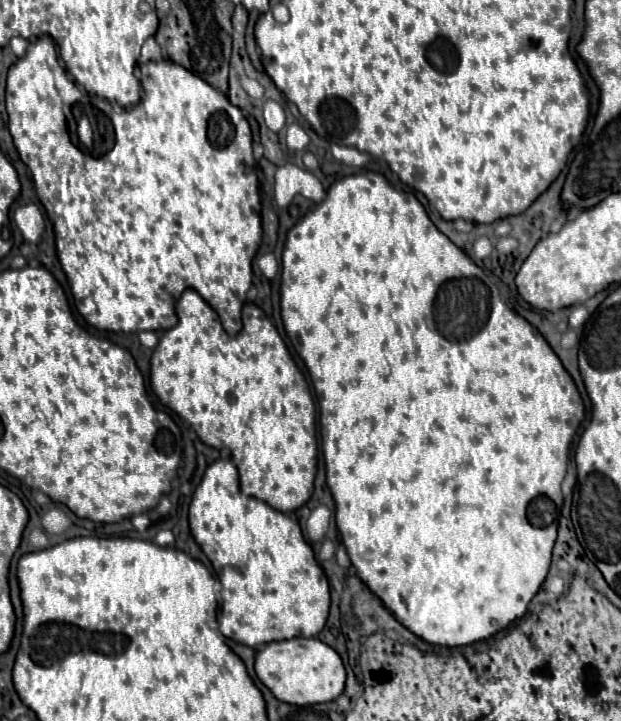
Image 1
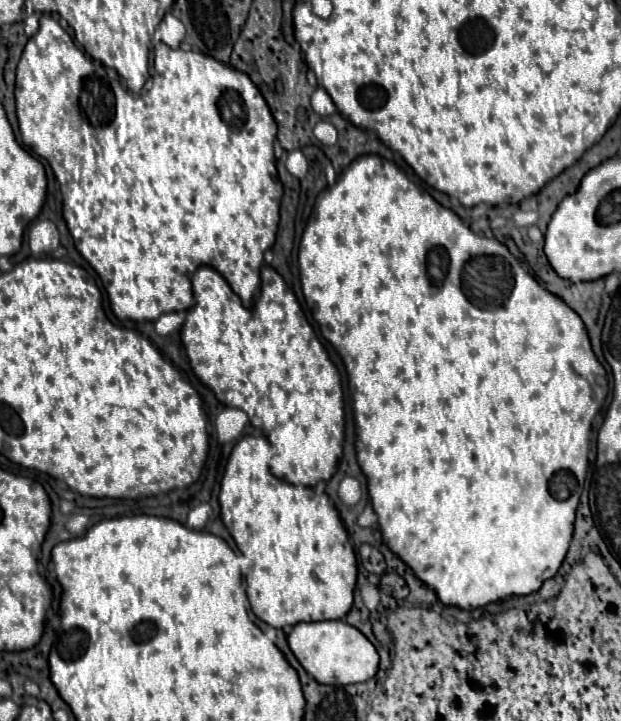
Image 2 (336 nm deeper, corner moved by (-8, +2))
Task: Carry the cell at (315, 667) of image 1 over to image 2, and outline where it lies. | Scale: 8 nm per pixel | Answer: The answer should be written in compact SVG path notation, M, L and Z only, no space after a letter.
M341 619L297 623L287 635L287 641L305 671L325 685L361 683L371 679L379 669L379 653L375 645L359 629Z

